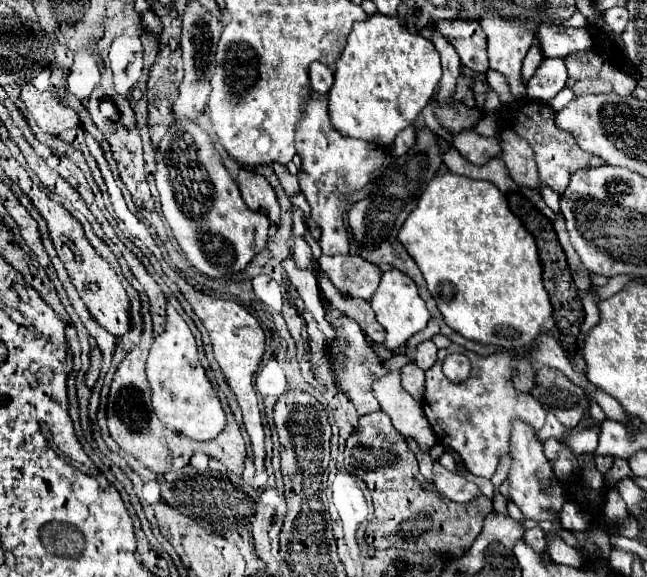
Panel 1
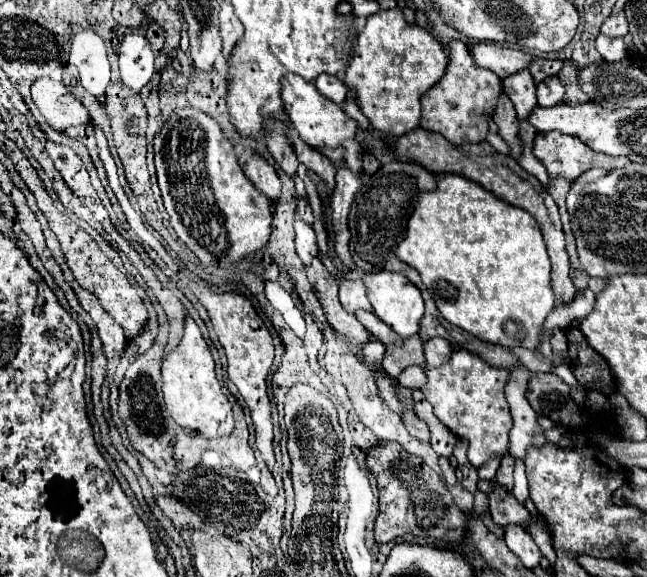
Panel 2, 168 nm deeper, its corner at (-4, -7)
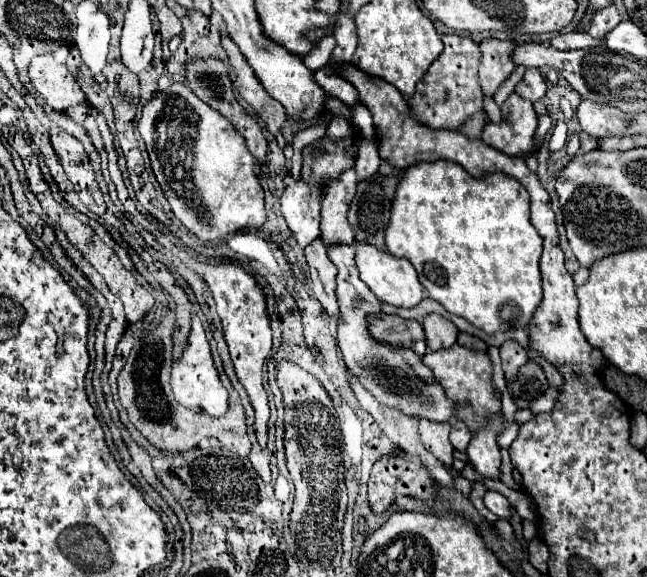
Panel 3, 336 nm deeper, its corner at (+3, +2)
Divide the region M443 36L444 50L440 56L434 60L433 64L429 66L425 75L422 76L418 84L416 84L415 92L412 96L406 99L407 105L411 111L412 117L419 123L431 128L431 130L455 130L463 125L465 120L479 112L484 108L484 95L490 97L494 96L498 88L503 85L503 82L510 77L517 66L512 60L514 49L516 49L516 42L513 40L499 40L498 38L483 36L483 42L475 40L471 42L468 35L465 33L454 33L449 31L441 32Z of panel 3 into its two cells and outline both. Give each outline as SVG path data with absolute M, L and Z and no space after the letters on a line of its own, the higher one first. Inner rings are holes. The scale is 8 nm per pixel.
M441 32L444 50L416 84L415 92L406 99L412 117L431 130L455 130L465 120L484 108L483 91L478 84L481 58L478 42L471 42L465 33Z
M489 35L483 38L483 42L478 42L481 53L478 84L481 85L483 95L490 97L494 96L517 66L512 60L516 42L509 39L499 40Z

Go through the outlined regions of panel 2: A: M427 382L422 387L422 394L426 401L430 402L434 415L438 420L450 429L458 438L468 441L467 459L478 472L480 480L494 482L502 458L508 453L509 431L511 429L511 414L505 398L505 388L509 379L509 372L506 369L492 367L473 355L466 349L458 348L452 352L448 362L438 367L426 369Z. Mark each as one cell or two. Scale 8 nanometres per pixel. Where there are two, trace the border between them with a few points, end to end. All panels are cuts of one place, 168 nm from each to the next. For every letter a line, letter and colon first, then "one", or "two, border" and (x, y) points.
A: two, border (503, 457), (493, 456), (477, 470)

